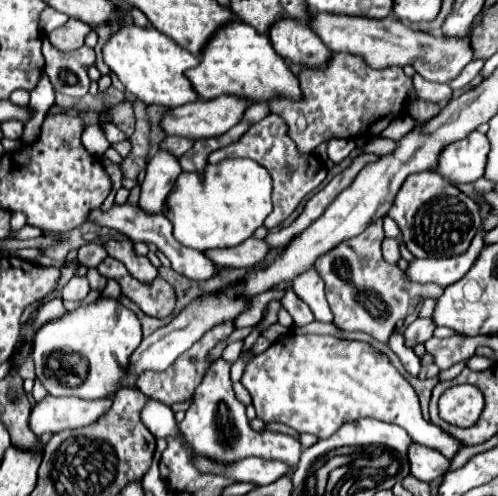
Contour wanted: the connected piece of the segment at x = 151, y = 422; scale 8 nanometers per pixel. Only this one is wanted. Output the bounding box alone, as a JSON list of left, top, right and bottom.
[142,397,180,439]

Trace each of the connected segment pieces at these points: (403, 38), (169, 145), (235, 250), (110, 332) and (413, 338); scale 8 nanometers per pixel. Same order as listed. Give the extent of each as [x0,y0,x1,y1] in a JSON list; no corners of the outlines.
[[310,13,474,83],[160,137,192,157],[204,237,270,269],[32,297,142,399],[406,317,436,347]]

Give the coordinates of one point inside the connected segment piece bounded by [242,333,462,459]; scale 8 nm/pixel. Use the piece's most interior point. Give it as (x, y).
(313, 383)

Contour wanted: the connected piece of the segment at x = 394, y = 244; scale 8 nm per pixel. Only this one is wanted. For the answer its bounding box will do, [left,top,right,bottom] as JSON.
[382,237,400,263]

